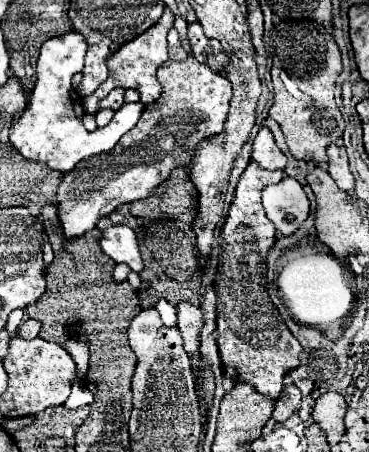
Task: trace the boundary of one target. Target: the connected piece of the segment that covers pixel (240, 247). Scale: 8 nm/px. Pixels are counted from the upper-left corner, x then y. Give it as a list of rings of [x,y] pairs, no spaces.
[[[250,162],[240,182],[228,218],[222,226],[220,264],[214,280],[218,296],[218,348],[224,370],[234,376],[234,382],[248,382],[258,392],[278,398],[282,392],[282,378],[300,364],[300,342],[286,328],[282,316],[272,304],[266,288],[266,258],[274,244],[276,228],[268,220],[260,202],[260,192],[266,184],[280,182],[284,170],[264,170]]]

